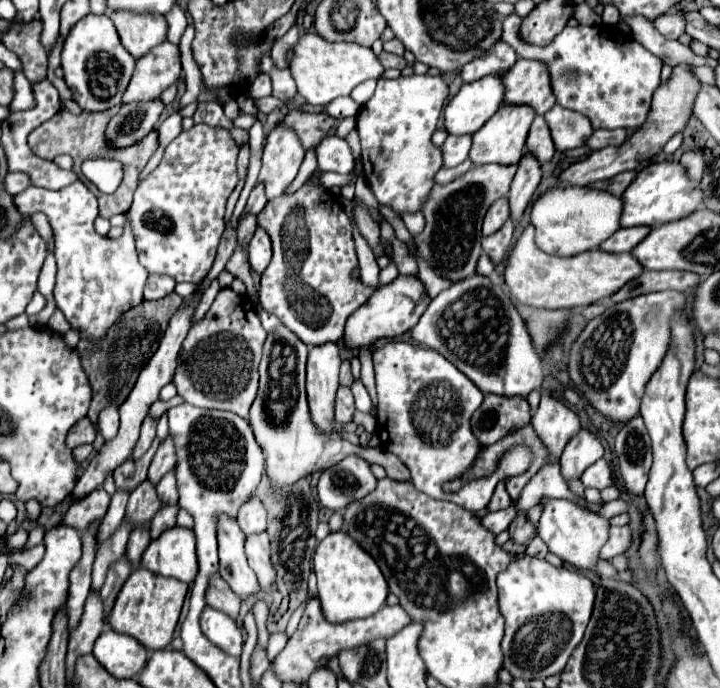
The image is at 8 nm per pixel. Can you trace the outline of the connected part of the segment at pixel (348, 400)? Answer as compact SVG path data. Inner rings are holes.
M339 386L337 402L335 402L335 420L341 424L347 424L347 422L351 422L353 412L355 412L355 406L353 406L351 390L345 386Z

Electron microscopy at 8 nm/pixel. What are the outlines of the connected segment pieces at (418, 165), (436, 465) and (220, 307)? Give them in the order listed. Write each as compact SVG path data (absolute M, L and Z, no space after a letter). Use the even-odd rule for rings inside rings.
M399 76L395 80L379 78L377 90L373 98L361 108L357 114L357 132L361 136L361 164L363 164L363 176L377 198L381 206L389 206L395 210L395 214L401 218L403 214L421 212L431 190L435 184L435 174L443 168L441 162L441 148L431 142L431 134L437 128L443 104L447 100L447 84L439 76Z
M389 340L387 344L383 344L373 352L373 366L375 366L375 382L377 382L377 426L379 426L381 448L401 458L401 462L409 468L411 482L417 490L425 492L431 498L449 500L463 506L465 510L477 512L489 504L497 482L505 482L508 477L523 474L528 470L532 461L531 449L517 446L501 458L492 474L465 482L457 492L445 492L443 486L447 482L465 476L465 470L469 470L473 466L473 458L477 458L477 450L481 450L481 444L477 442L477 438L473 438L471 432L471 416L481 406L483 392L439 352L409 342Z
M223 288L205 318L191 326L183 342L177 372L173 374L177 394L191 406L235 412L247 420L257 394L257 366L265 336L253 300L235 294L231 288Z

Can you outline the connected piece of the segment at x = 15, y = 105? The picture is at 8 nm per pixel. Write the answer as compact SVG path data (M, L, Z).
M15 70L13 76L13 102L11 102L11 110L27 110L33 108L33 94L31 94L31 82L25 78L25 74L21 70Z

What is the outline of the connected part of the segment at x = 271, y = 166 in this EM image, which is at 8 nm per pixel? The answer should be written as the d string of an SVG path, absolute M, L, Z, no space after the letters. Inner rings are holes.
M275 128L263 150L263 166L259 172L259 184L265 186L267 200L279 198L295 180L305 150L297 138L297 134L289 128Z

